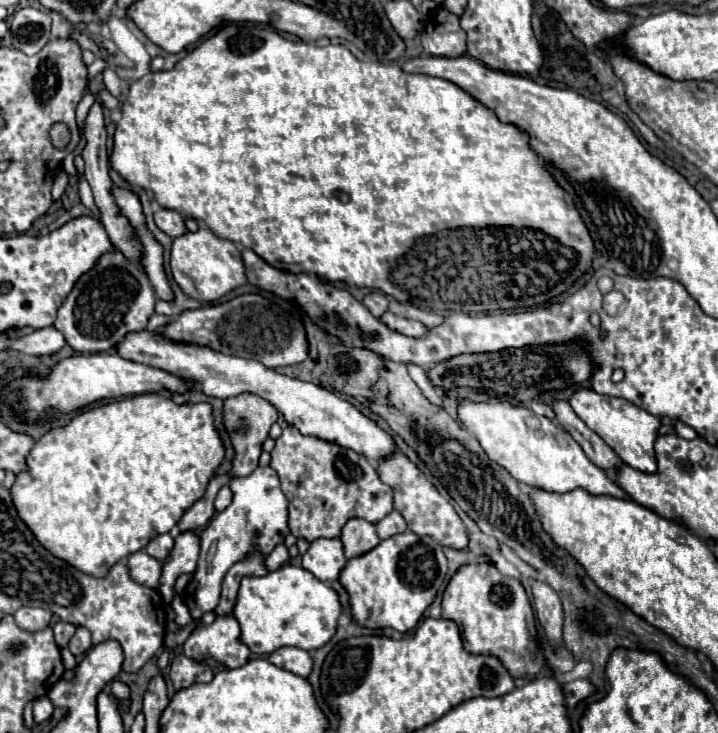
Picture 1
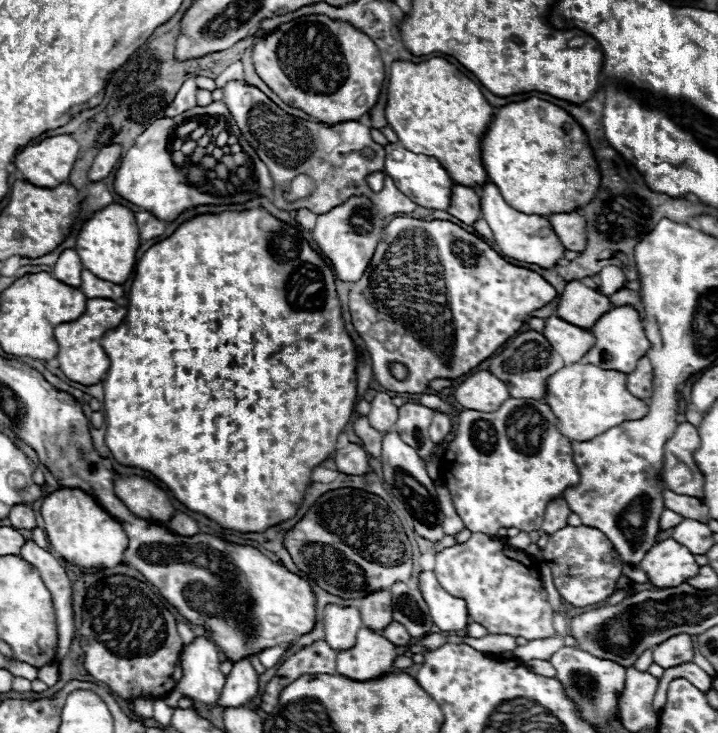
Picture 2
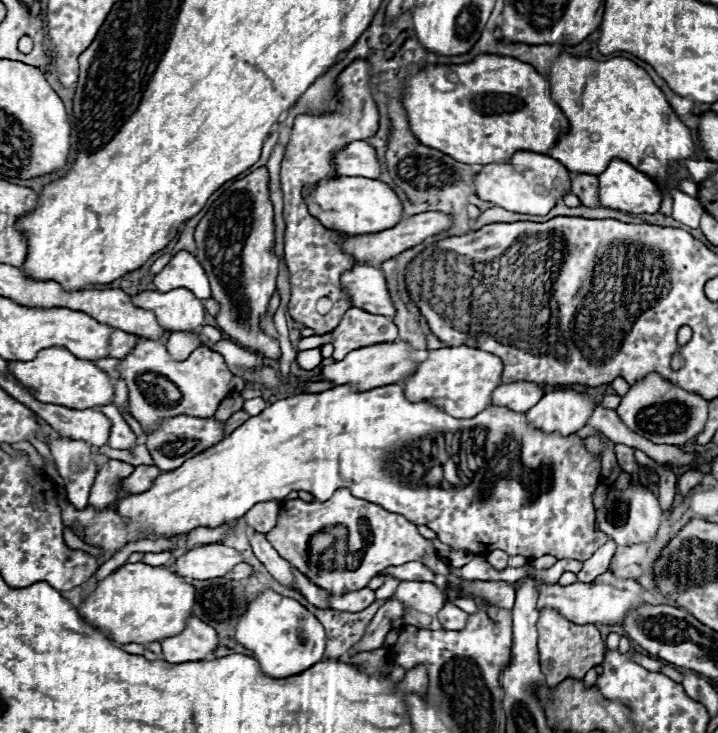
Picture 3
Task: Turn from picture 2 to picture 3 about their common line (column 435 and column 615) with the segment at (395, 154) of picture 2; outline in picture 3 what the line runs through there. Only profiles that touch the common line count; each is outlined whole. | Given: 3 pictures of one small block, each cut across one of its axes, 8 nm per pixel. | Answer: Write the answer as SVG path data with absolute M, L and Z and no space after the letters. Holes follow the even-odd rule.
M614 158L606 170L598 174L598 198L602 208L630 214L656 214L660 210L662 192L644 172Z

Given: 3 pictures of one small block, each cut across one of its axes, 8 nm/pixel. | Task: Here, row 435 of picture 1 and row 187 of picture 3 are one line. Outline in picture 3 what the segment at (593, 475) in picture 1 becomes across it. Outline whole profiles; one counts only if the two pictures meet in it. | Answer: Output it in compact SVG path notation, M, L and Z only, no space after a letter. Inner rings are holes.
M518 150L504 164L484 164L472 178L474 192L480 200L520 214L548 214L564 194L570 194L570 172L554 158L538 152Z

